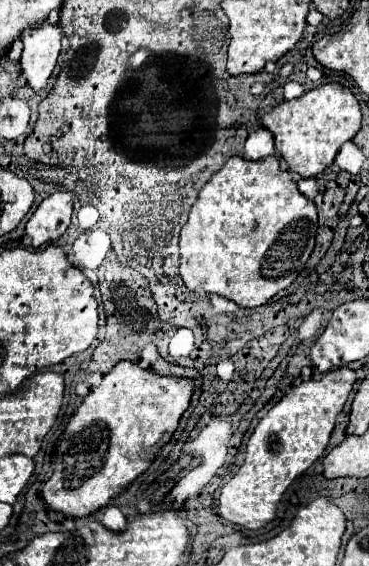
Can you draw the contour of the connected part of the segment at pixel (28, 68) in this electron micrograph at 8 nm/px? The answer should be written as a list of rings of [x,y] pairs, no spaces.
[[[43,23],[23,31],[23,55],[19,59],[21,73],[33,91],[41,91],[51,77],[51,71],[61,53],[63,31],[59,25]]]

